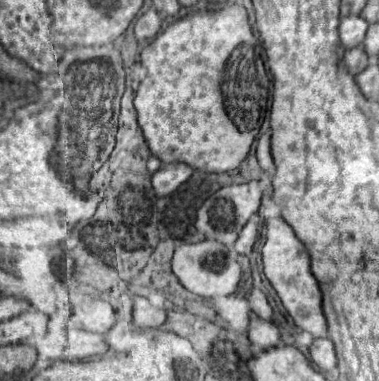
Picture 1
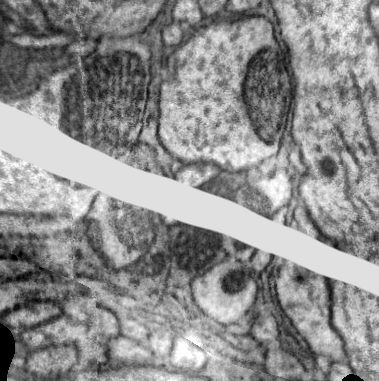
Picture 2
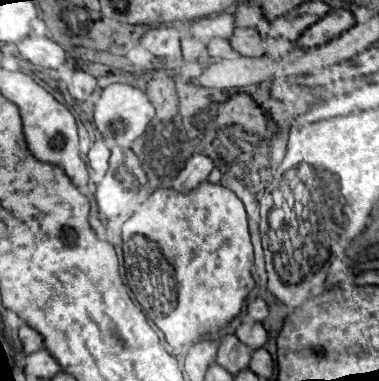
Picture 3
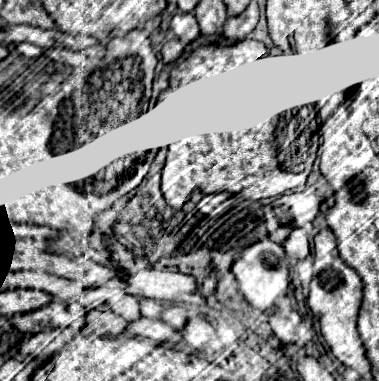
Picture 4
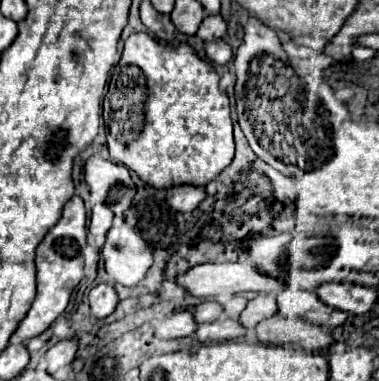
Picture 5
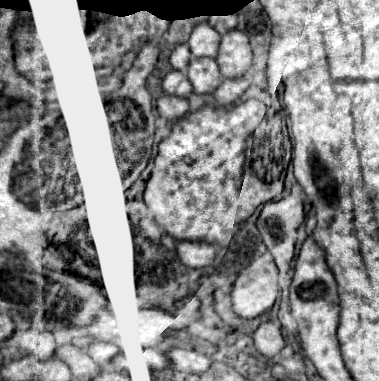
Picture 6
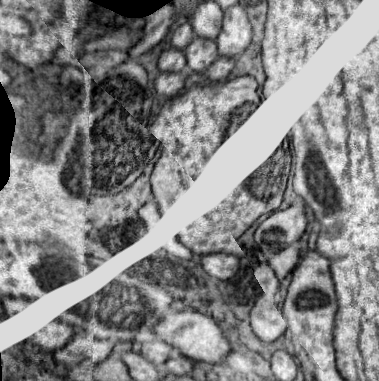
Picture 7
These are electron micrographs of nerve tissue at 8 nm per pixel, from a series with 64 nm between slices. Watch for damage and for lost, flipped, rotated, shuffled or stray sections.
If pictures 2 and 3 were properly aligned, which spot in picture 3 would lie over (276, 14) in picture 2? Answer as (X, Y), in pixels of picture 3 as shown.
(167, 356)

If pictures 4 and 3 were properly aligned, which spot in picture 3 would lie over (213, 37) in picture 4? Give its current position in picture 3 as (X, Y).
(221, 329)

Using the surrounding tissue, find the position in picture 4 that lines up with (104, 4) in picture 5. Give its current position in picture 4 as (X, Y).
(292, 21)

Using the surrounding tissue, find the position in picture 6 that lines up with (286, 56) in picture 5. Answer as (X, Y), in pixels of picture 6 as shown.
(106, 94)

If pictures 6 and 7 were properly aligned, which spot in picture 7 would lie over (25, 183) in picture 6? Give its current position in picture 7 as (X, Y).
(73, 174)

